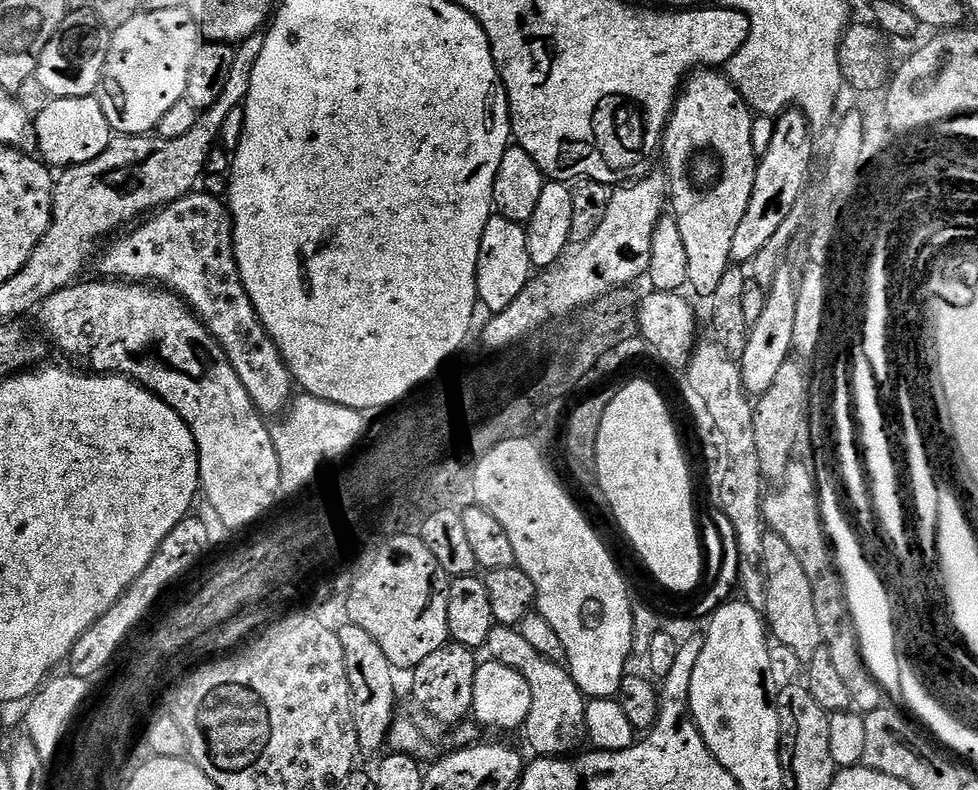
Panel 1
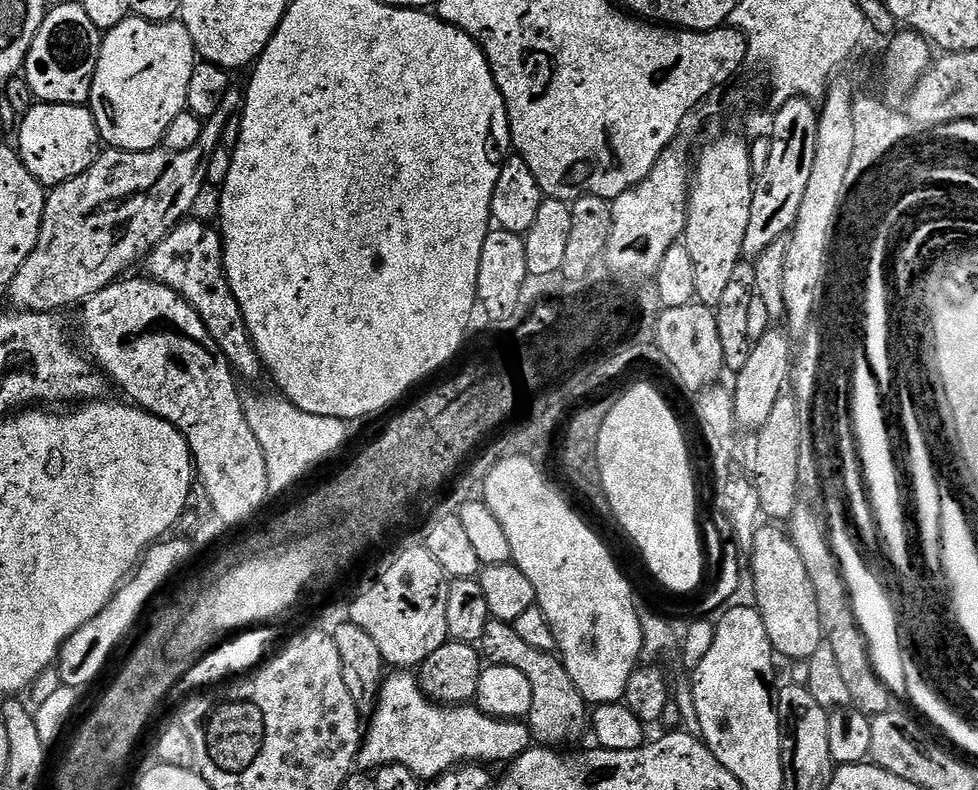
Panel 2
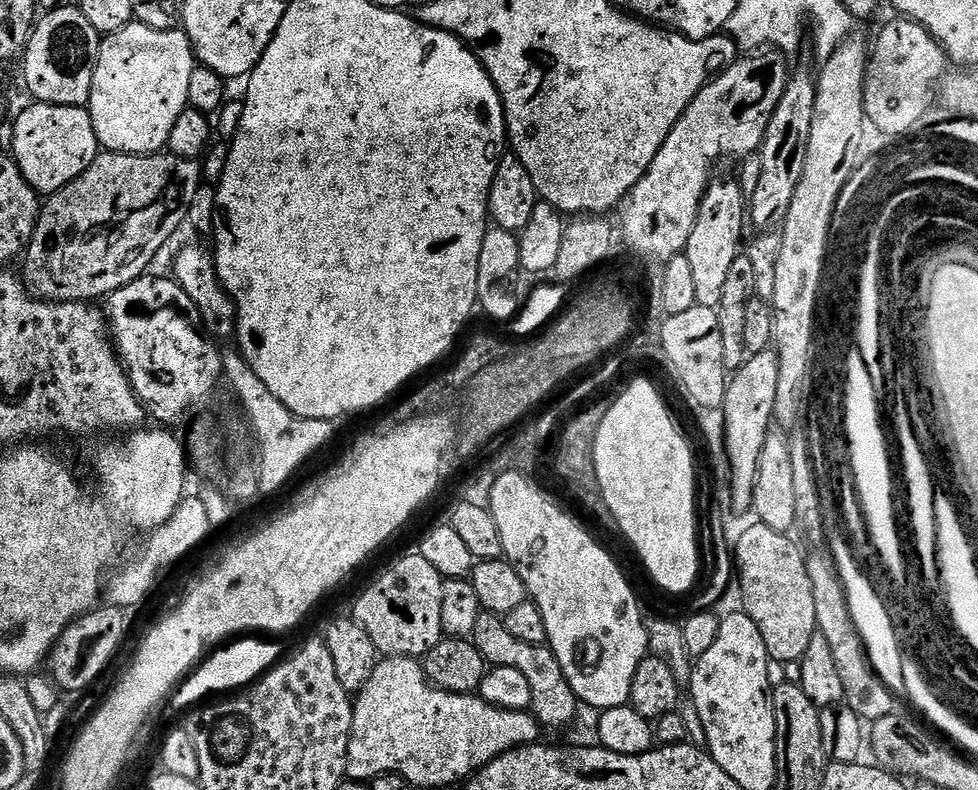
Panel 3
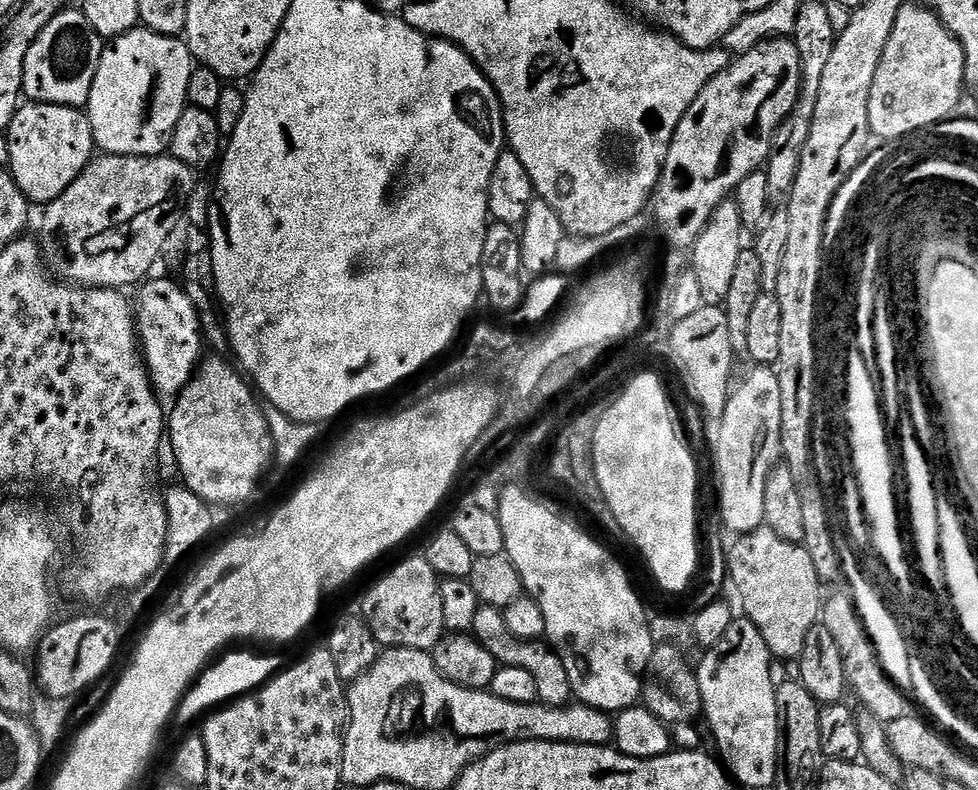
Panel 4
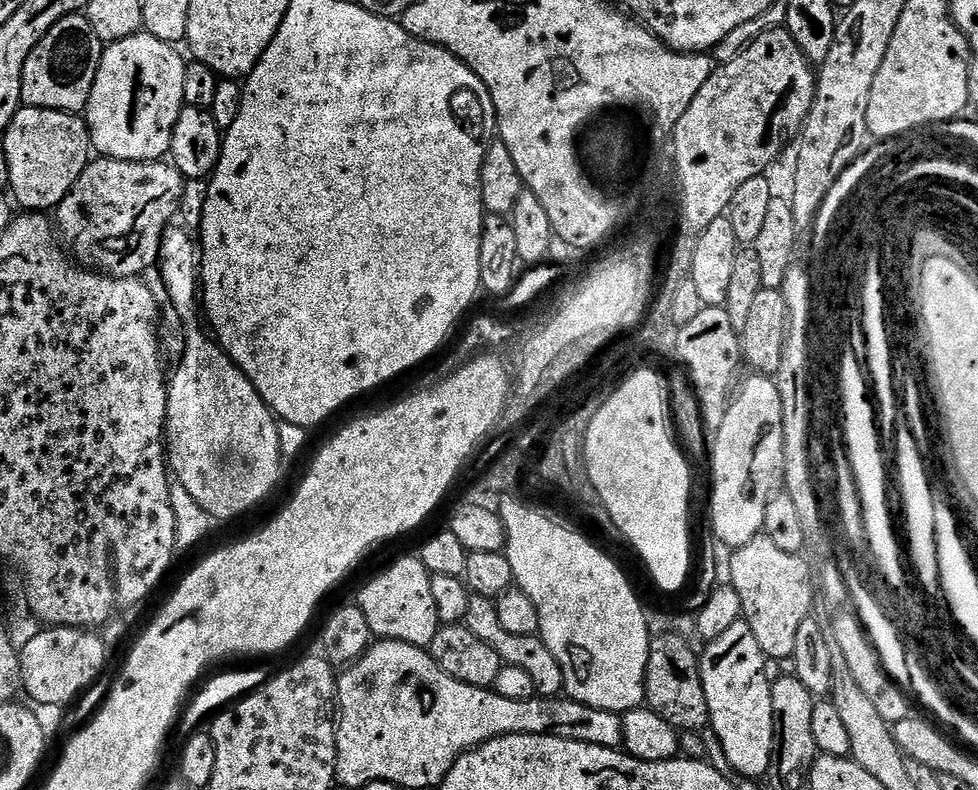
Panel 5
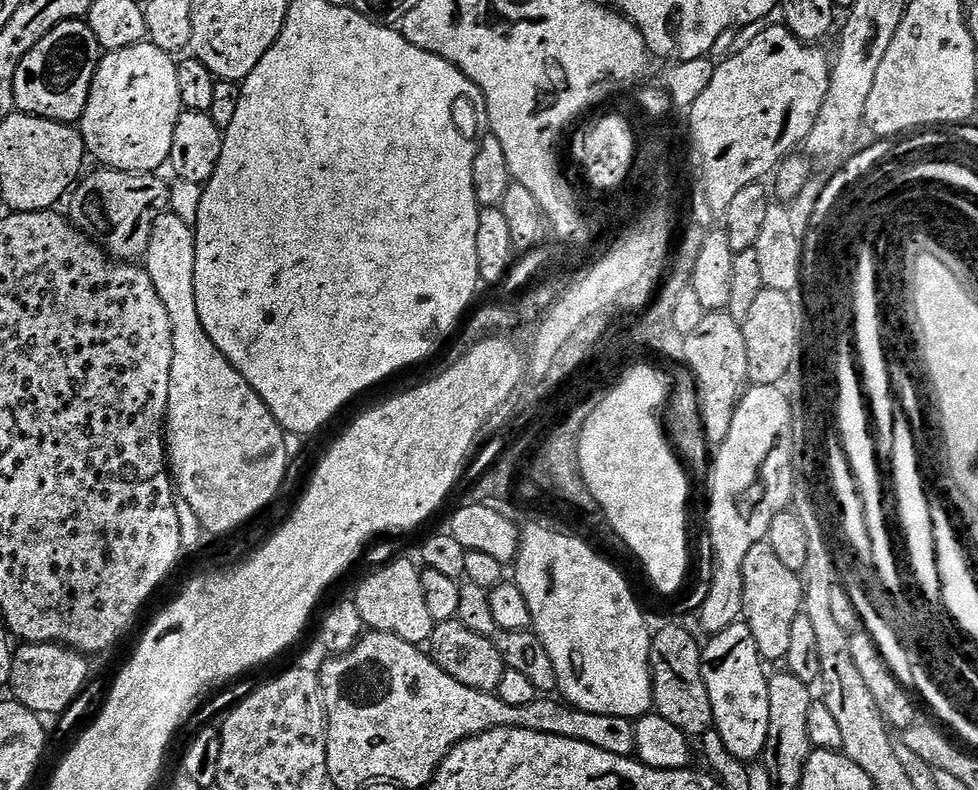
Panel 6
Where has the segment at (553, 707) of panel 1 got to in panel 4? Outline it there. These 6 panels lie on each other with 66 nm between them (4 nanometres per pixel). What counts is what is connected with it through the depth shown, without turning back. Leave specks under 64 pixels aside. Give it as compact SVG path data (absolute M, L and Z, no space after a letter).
M481 606L474 614L470 632L476 637L478 643L486 646L486 650L490 650L490 654L494 654L497 665L526 670L526 674L530 674L530 678L534 678L534 690L539 703L563 708L573 699L570 678L566 678L566 666L562 666L560 656L553 652L547 643L514 638L514 634L510 634L510 630L506 630L501 609Z

